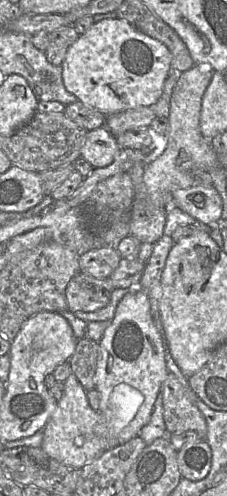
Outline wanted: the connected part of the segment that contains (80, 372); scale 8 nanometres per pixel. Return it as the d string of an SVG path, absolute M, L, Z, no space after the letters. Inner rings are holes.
M83 338L77 340L75 351L69 359L72 373L85 390L95 388L98 354L98 342Z

